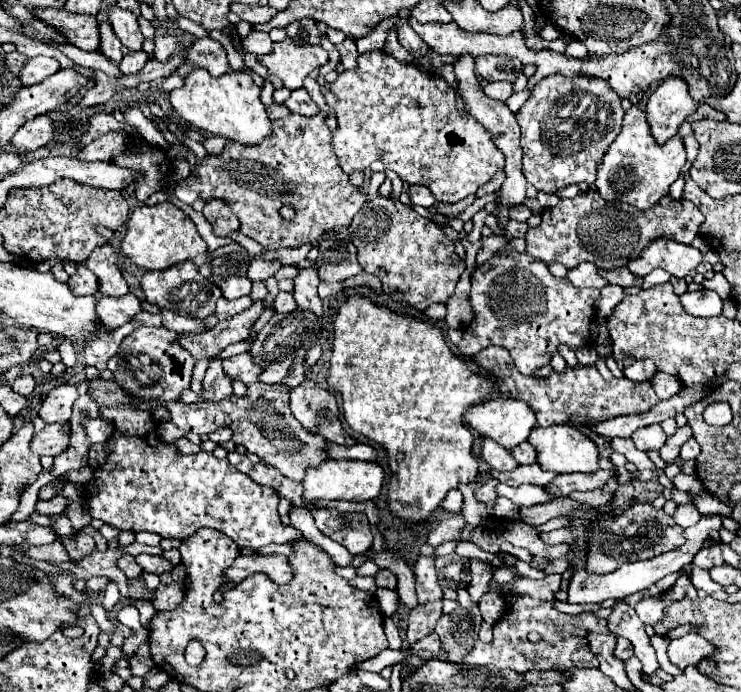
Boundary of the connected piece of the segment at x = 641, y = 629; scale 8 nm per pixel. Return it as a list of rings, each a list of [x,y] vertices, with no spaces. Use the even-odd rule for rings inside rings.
[[[621,600],[613,606],[613,612],[609,616],[609,630],[615,636],[623,636],[633,644],[635,656],[643,664],[643,674],[649,676],[655,670],[659,670],[655,648],[649,642],[649,636],[645,632],[645,624],[641,624],[639,616],[635,614],[635,610],[631,606],[623,604]]]

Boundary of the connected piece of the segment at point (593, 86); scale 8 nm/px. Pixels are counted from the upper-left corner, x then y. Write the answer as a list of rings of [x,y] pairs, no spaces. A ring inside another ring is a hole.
[[[547,76],[537,82],[531,98],[521,106],[515,114],[521,126],[521,148],[523,148],[523,174],[537,192],[555,194],[569,184],[587,182],[593,184],[597,176],[597,166],[601,164],[607,148],[621,132],[621,120],[625,110],[621,108],[621,98],[605,84],[605,80],[597,78],[581,78],[569,80],[567,76]]]

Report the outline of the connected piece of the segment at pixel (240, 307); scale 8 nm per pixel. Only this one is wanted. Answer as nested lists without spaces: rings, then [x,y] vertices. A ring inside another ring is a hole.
[[[241,296],[241,298],[237,298],[237,300],[221,298],[219,304],[217,304],[215,316],[217,316],[219,320],[227,320],[227,318],[231,318],[231,316],[235,316],[235,314],[247,310],[251,304],[253,304],[253,298],[251,298],[251,296]]]

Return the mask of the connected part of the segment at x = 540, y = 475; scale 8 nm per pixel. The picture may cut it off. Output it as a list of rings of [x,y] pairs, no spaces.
[[[535,462],[535,464],[529,464],[529,466],[517,466],[515,470],[511,472],[495,472],[495,478],[507,486],[521,486],[521,484],[535,484],[535,486],[541,486],[541,488],[547,488],[553,478],[557,478],[559,474],[557,472],[547,472],[547,470],[541,470],[541,466]]]

